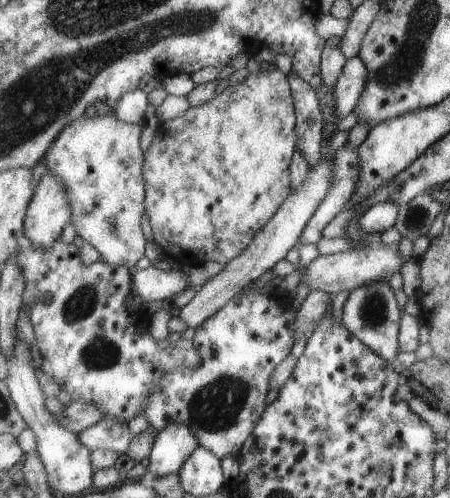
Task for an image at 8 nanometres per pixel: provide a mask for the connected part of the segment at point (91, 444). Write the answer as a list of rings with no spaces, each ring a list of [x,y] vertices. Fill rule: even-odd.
[[[105,416],[103,420],[99,420],[97,424],[93,424],[91,428],[87,428],[79,434],[81,442],[86,444],[92,450],[115,450],[119,454],[128,454],[131,441],[134,435],[129,430],[128,422],[123,422],[120,418]],[[119,432],[119,436],[115,436]]]

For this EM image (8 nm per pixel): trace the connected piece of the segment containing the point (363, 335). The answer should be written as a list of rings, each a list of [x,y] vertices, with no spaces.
[[[376,281],[351,291],[344,302],[342,324],[351,330],[359,340],[373,348],[386,360],[395,362],[400,353],[400,320],[402,310],[397,306],[397,292],[391,290],[387,281]]]

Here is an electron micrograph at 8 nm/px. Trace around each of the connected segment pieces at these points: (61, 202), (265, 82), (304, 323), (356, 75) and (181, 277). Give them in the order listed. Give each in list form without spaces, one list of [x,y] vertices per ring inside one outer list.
[[[48,172],[39,180],[31,199],[26,218],[25,242],[35,248],[51,248],[67,224],[71,222],[71,196],[67,196],[67,184]]]
[[[278,68],[261,72],[255,70],[238,84],[223,86],[213,100],[201,106],[191,107],[185,114],[171,118],[163,124],[158,124],[156,134],[150,147],[144,154],[144,176],[146,177],[146,215],[150,220],[155,245],[169,253],[185,252],[189,258],[195,258],[199,264],[216,261],[225,266],[241,252],[245,251],[254,240],[255,235],[266,227],[267,222],[291,194],[291,165],[298,150],[298,114],[295,108],[294,92],[292,91],[288,74]]]
[[[321,290],[310,292],[305,302],[297,310],[297,320],[293,324],[295,340],[300,339],[302,336],[309,340],[319,322],[322,322],[323,316],[330,310],[333,297]]]
[[[360,56],[349,59],[334,89],[337,116],[343,119],[354,112],[367,87],[368,69]]]
[[[150,266],[132,275],[132,294],[145,302],[162,300],[167,303],[172,296],[186,290],[188,284],[189,277],[179,267],[161,270]]]

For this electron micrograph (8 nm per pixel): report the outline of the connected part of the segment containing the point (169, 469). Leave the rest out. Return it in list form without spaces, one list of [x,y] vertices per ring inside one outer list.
[[[173,423],[156,435],[147,470],[153,479],[179,475],[183,464],[200,446],[189,424]]]

